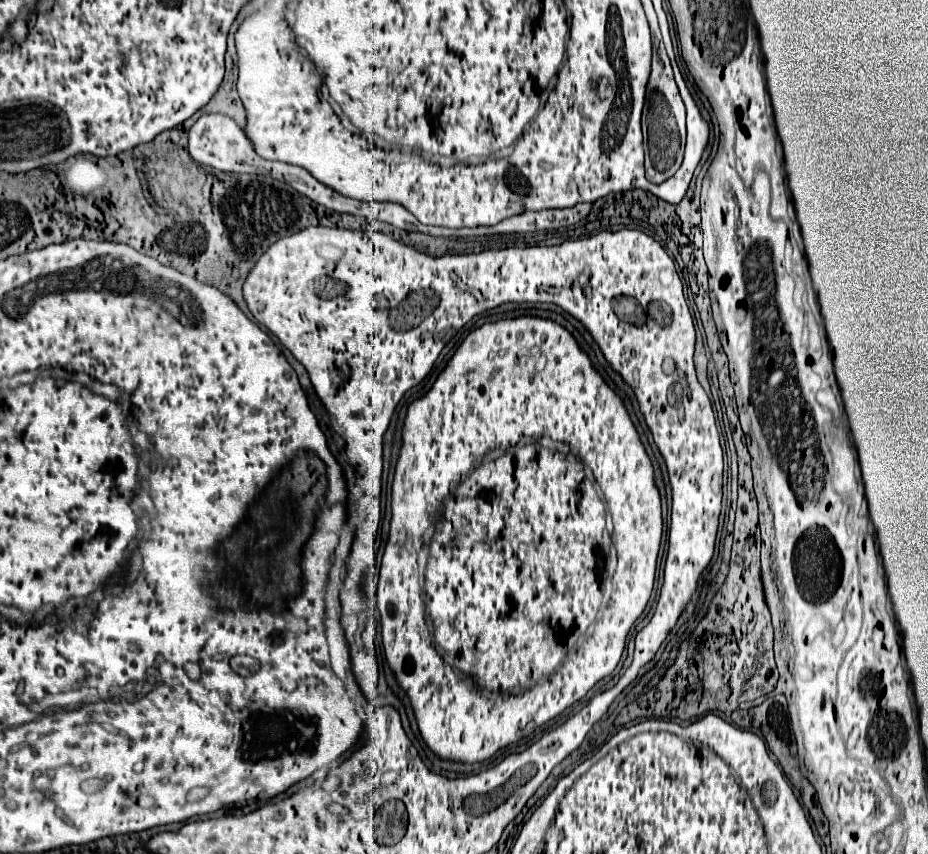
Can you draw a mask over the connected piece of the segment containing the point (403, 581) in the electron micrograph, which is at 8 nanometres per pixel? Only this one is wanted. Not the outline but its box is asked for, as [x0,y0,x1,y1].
[378,316,662,762]

